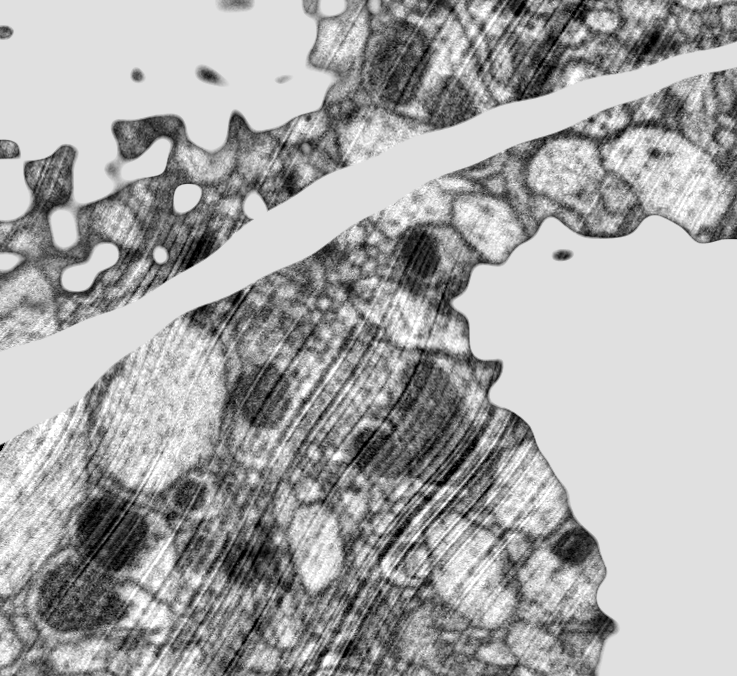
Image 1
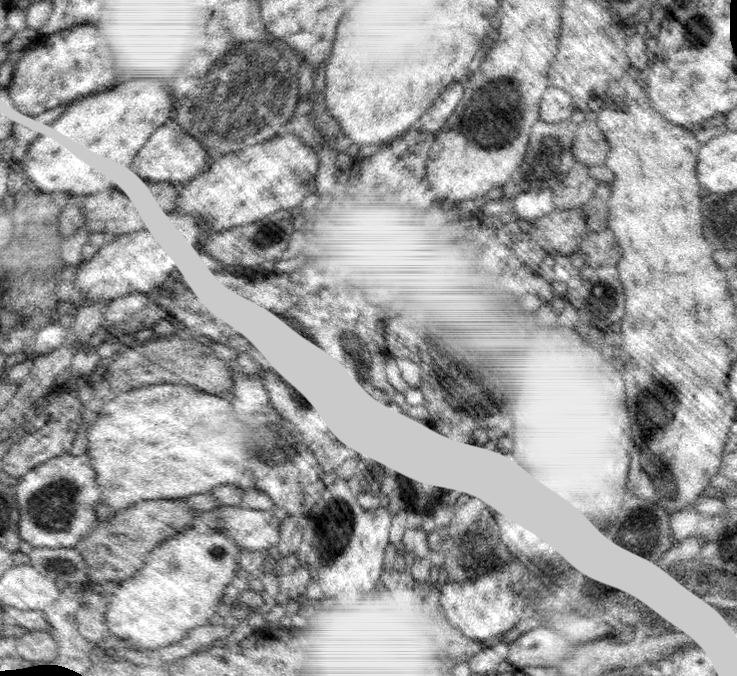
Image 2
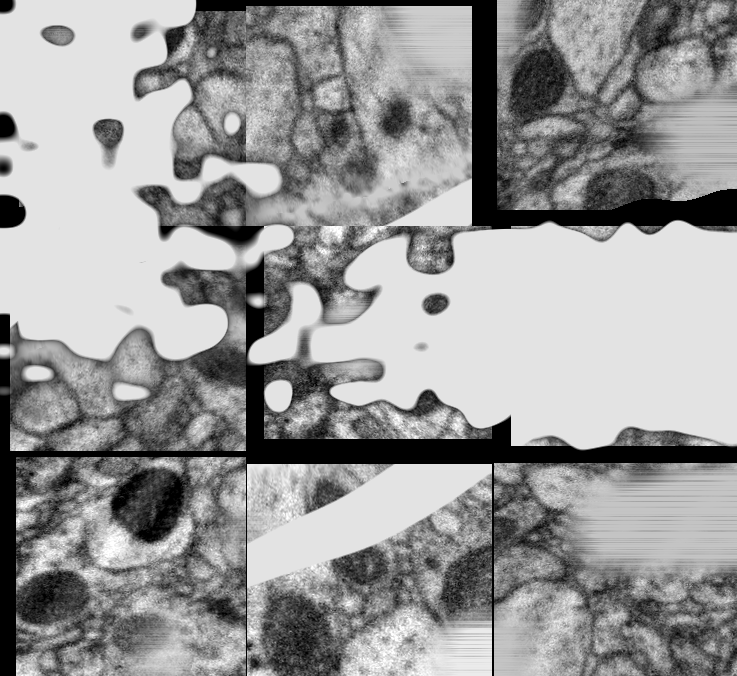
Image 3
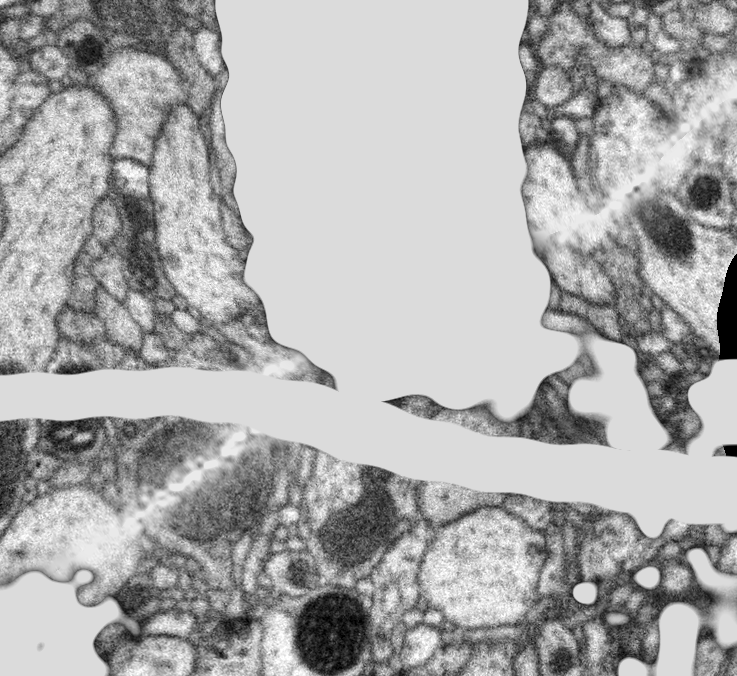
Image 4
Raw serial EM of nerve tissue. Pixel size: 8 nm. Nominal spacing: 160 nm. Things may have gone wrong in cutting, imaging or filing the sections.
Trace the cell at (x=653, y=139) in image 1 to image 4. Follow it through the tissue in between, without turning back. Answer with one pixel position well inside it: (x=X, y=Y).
(x=547, y=192)

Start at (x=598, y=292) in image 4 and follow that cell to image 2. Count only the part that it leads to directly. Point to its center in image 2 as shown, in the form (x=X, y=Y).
(x=109, y=211)

